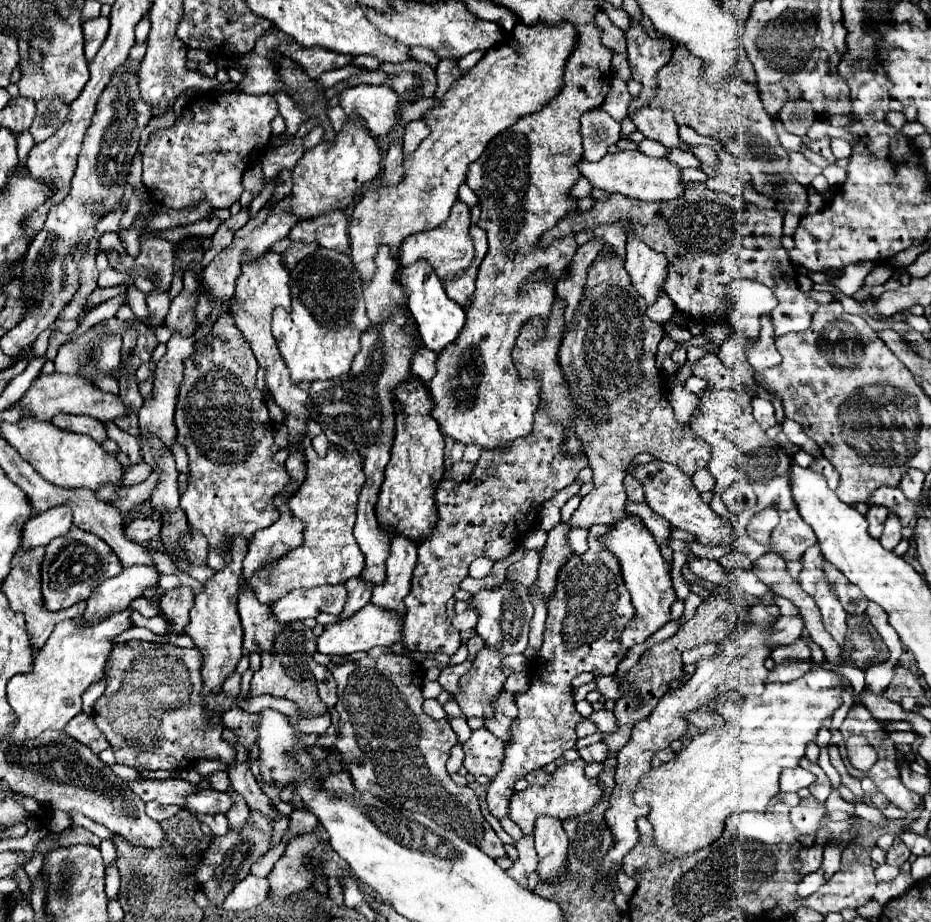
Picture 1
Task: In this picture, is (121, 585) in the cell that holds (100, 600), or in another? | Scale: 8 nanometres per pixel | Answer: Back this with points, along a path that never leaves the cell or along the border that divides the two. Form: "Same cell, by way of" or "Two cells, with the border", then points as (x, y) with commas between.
Same cell, by way of (108, 592)

